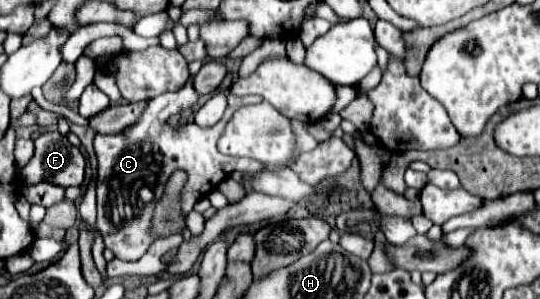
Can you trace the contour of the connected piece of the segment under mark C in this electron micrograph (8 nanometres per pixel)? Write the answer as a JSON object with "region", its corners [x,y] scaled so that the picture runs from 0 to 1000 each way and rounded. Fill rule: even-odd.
{"region":[[[357,258],[339,284],[339,298],[324,311],[302,311],[287,331],[276,331],[272,365],[265,371],[265,398],[228,438],[228,452],[180,452],[176,458],[176,518],[183,538],[183,599],[180,599],[180,759],[191,786],[194,826],[213,846],[217,866],[254,873],[280,819],[280,793],[272,779],[280,706],[287,666],[294,666],[306,605],[317,592],[324,565],[346,572],[346,612],[339,625],[339,706],[350,712],[354,692],[387,652],[413,599],[420,599],[431,572],[472,579],[480,572],[480,545],[469,532],[424,525],[402,505],[402,472],[413,452],[417,418],[431,391],[431,378],[465,344],[483,344],[480,324],[457,318],[439,324],[424,318],[424,358],[406,411],[394,425],[369,425],[365,411],[346,411],[343,425],[317,431],[309,418],[313,385],[328,371],[354,365],[369,331],[369,311],[357,291]],[[280,632],[287,666],[261,666],[257,639]]]}

